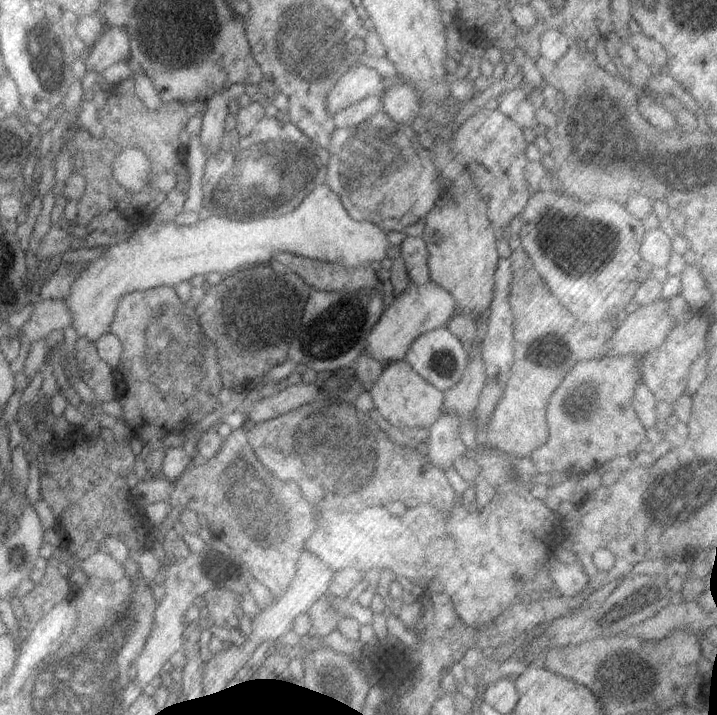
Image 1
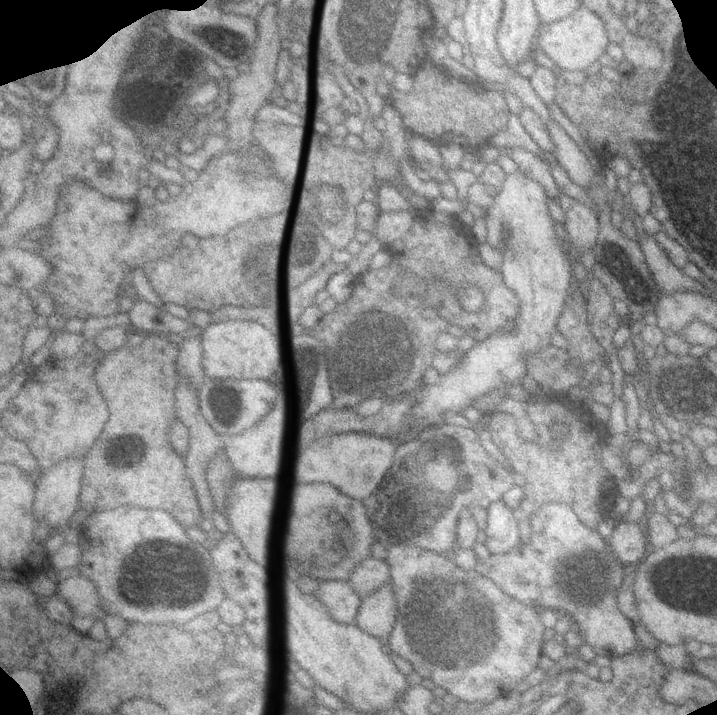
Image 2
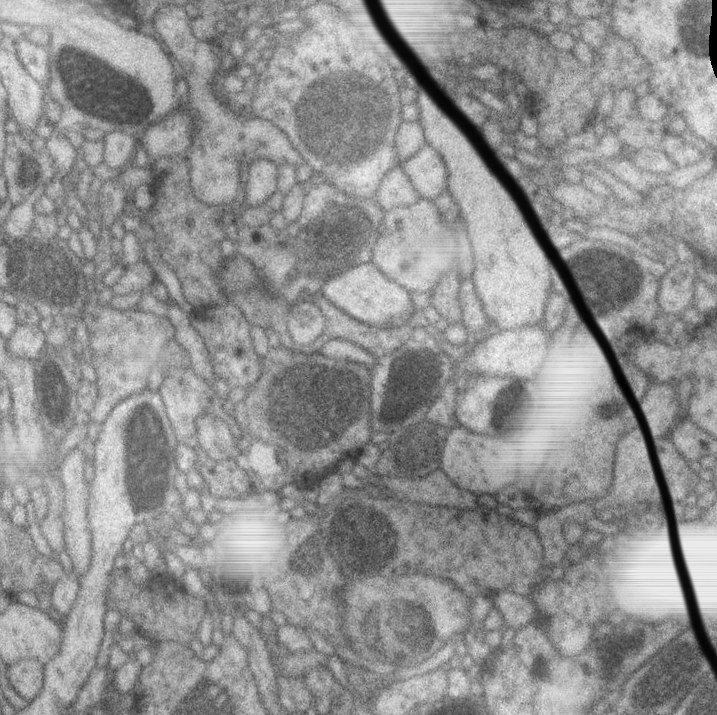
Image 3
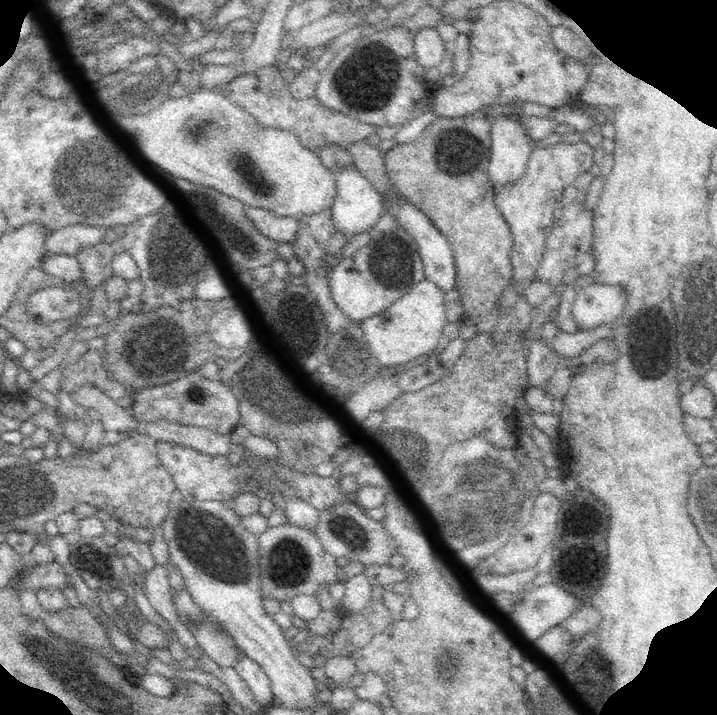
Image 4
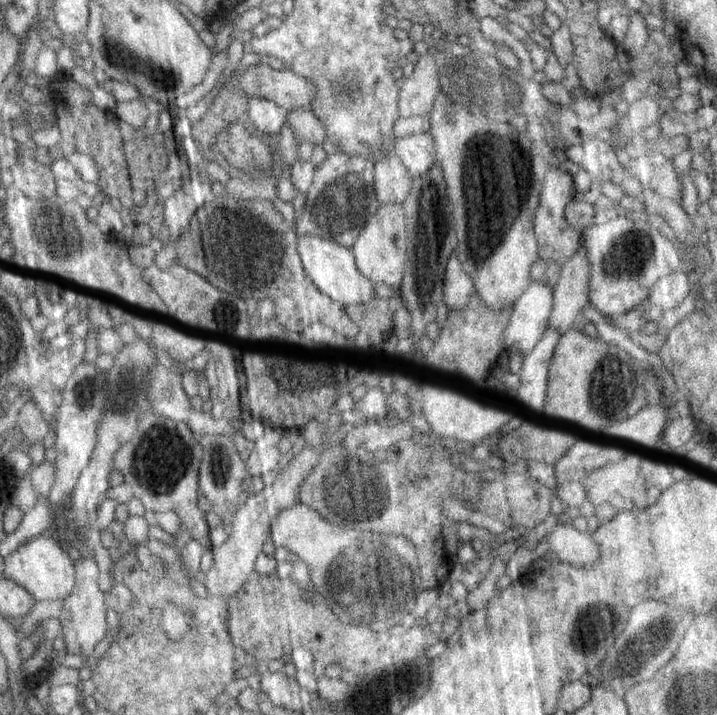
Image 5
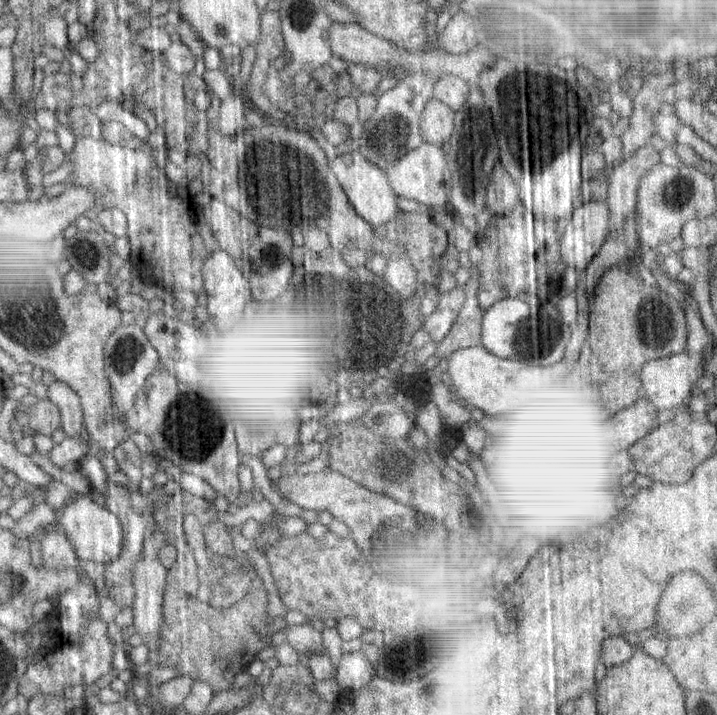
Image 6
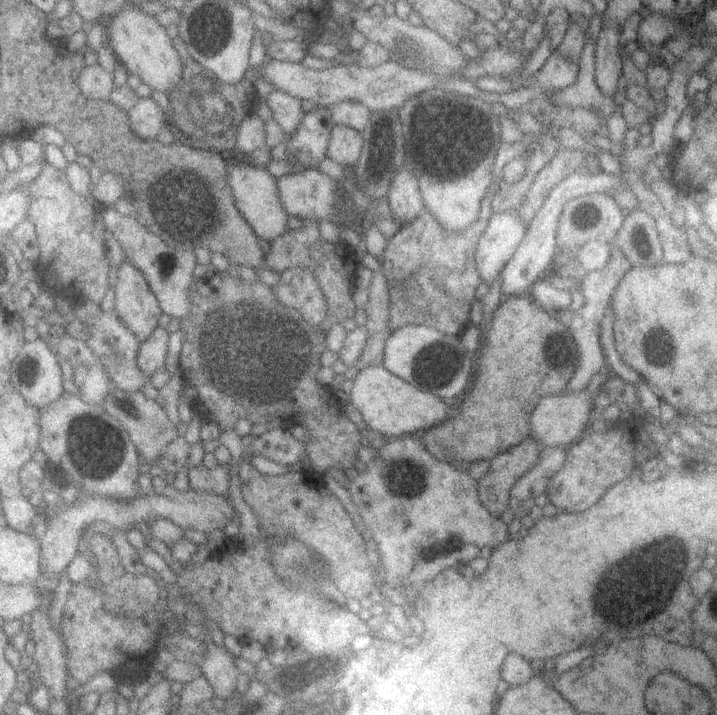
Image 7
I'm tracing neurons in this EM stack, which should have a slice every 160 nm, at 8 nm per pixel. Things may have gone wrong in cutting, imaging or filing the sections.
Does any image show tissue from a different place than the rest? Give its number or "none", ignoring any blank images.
none

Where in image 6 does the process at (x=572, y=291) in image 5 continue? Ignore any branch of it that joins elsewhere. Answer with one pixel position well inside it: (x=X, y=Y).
(x=623, y=180)

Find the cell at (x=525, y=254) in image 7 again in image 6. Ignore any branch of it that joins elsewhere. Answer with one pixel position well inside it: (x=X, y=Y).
(x=621, y=244)

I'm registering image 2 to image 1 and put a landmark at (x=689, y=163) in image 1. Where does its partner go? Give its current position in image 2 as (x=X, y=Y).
(x=82, y=687)

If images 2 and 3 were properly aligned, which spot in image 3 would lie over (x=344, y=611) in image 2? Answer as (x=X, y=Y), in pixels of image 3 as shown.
(x=435, y=162)

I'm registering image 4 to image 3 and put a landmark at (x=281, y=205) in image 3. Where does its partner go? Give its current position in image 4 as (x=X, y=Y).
(x=116, y=278)

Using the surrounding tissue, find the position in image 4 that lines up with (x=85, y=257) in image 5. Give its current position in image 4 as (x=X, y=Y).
(x=56, y=481)

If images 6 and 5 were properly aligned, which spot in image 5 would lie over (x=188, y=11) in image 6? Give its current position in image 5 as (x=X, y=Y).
(x=145, y=66)

